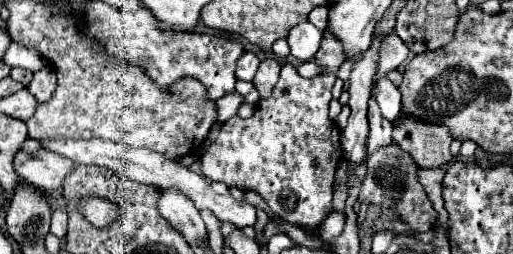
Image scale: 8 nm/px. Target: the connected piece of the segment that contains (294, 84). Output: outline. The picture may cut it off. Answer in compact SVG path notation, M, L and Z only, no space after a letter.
M324 31L322 45L314 57L316 65L320 65L324 71L312 79L304 79L298 75L296 67L292 63L284 63L280 71L280 79L274 85L270 97L260 99L256 103L256 111L248 119L240 119L238 115L230 117L224 123L224 129L220 131L218 139L210 145L210 149L202 155L202 173L210 177L212 181L222 181L228 187L238 187L240 191L256 191L272 213L276 213L280 219L294 223L304 229L318 227L324 217L332 211L332 183L336 167L342 159L340 149L340 129L338 125L328 117L328 103L332 101L332 85L336 81L336 71L346 59L346 53L342 51L342 45L332 39L330 31Z

